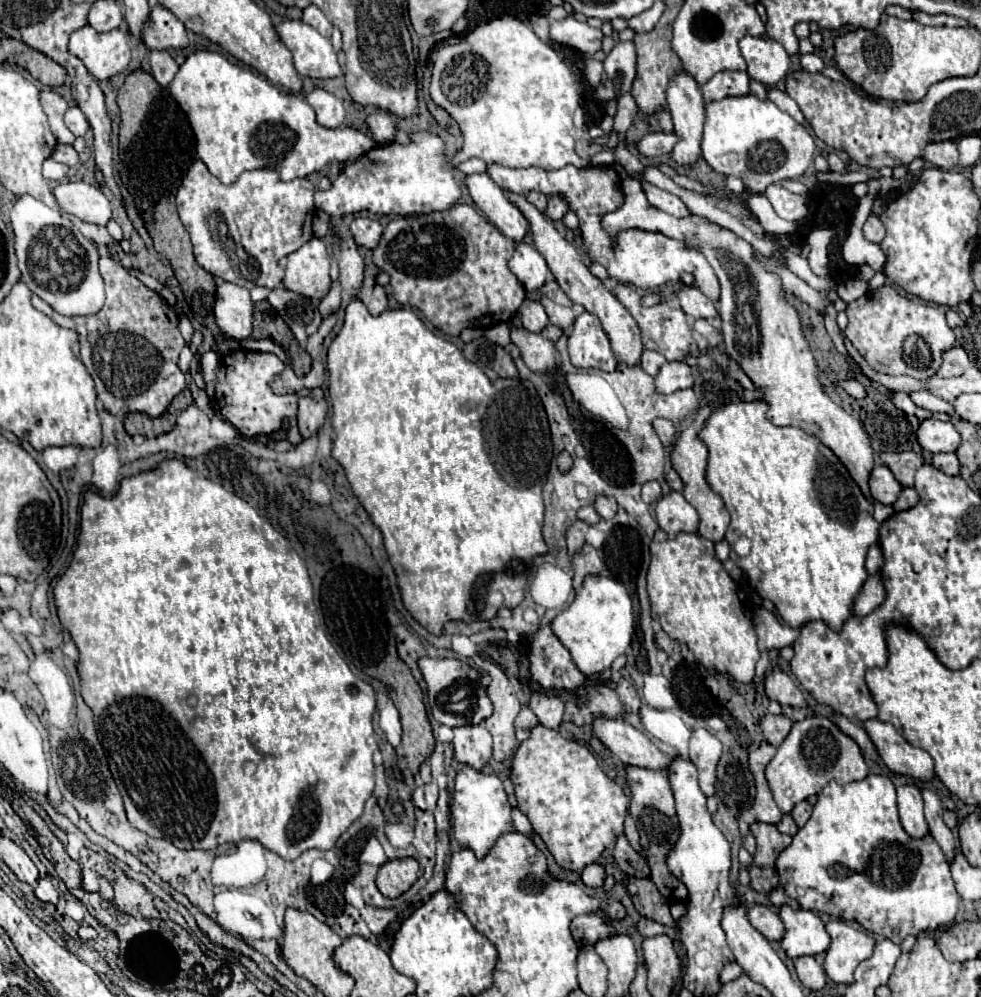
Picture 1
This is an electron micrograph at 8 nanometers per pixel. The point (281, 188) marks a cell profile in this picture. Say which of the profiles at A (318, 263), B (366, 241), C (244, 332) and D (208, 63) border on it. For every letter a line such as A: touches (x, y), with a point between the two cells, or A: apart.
A: touches (287, 255)
B: apart
C: touches (237, 285)
D: touches (248, 170)

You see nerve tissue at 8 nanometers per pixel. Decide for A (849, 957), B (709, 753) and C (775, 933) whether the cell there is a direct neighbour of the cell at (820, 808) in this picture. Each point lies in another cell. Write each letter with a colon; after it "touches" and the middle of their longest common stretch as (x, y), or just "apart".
A: touches (865, 930)
B: apart
C: apart

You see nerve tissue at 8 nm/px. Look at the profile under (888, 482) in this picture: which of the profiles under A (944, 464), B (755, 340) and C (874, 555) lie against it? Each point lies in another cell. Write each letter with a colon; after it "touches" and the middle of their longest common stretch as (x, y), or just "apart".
A: apart
B: touches (869, 489)
C: apart

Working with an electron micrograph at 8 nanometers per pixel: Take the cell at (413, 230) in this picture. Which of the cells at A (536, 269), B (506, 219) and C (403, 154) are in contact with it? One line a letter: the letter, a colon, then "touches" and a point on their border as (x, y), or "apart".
A: touches (514, 273)
B: touches (493, 223)
C: touches (425, 213)

